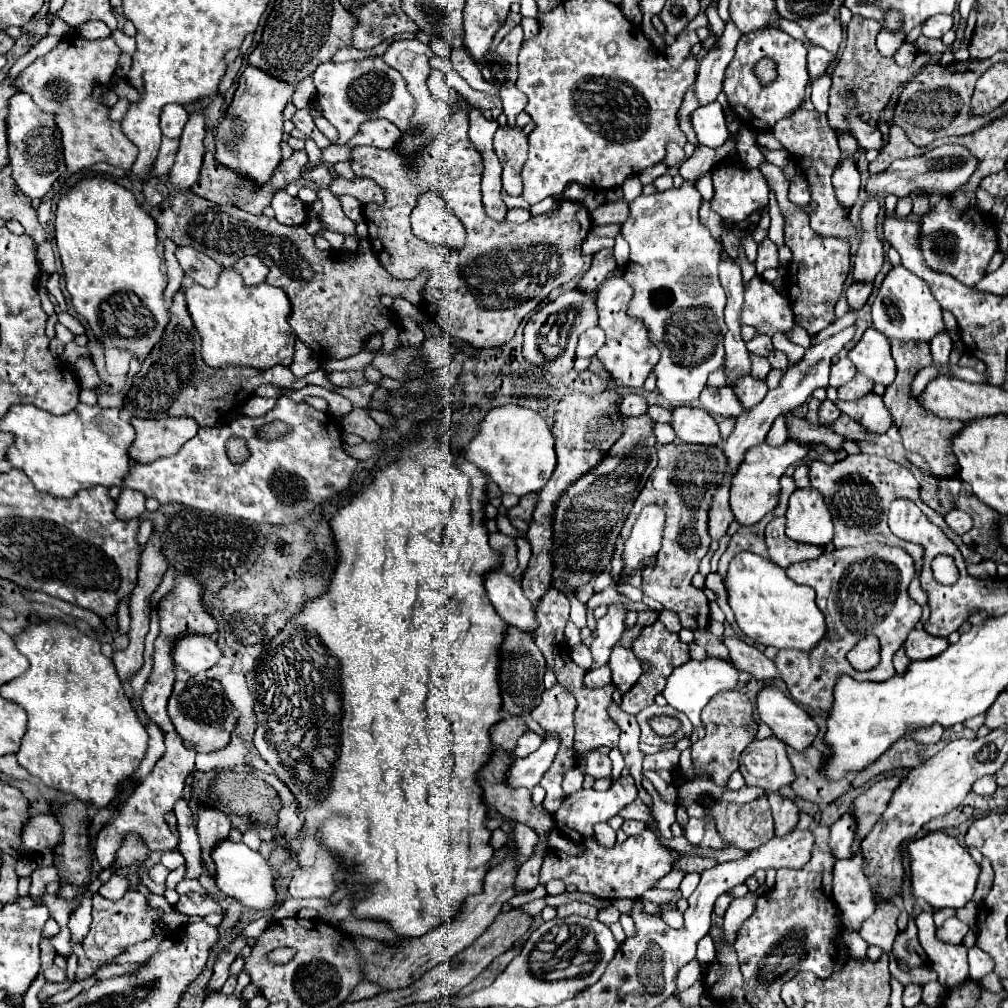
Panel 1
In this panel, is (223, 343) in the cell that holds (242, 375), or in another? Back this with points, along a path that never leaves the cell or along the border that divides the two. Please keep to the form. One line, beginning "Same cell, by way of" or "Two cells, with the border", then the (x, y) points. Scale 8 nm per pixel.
Two cells, with the border (192, 319), (201, 337), (202, 357), (207, 366), (212, 366), (213, 368), (225, 367), (226, 365), (250, 366), (258, 371), (265, 371), (280, 364)

